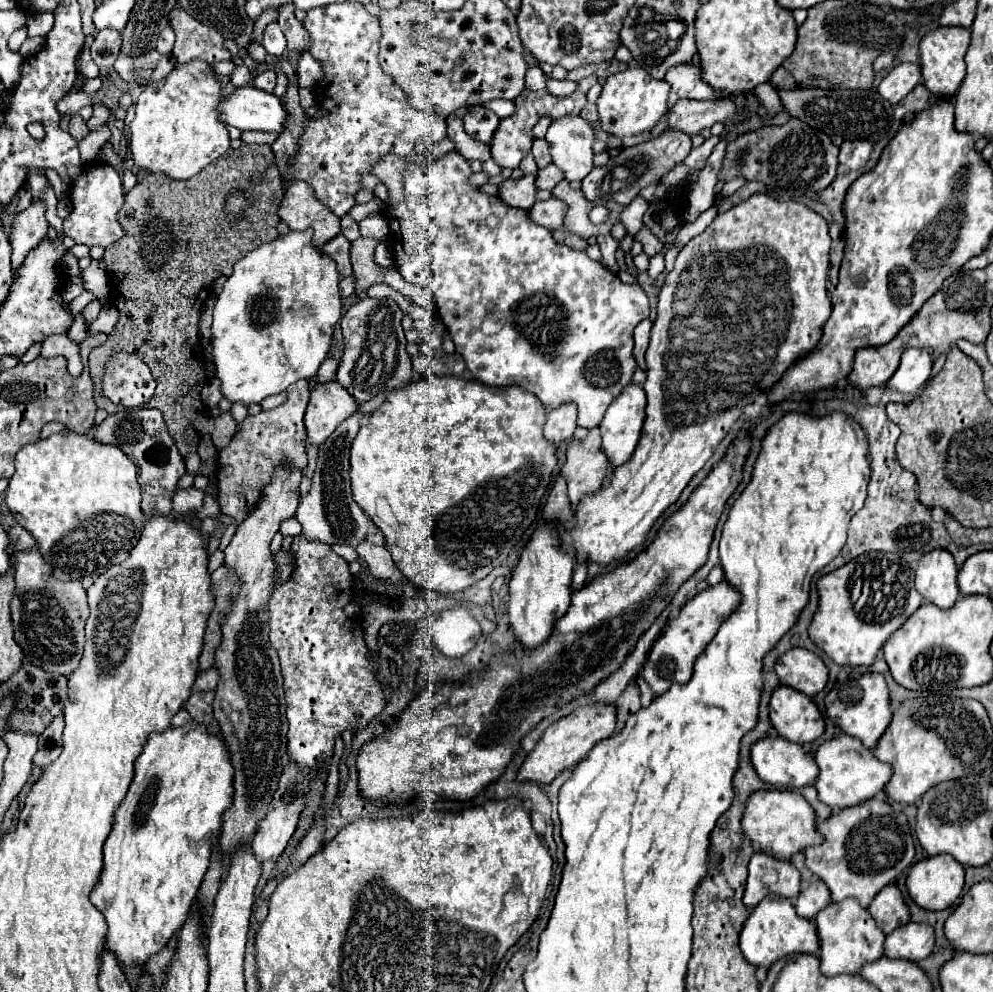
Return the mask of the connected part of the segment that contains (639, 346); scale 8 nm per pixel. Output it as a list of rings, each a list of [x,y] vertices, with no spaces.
[[[642,320],[636,330],[634,330],[634,342],[636,342],[636,348],[634,348],[634,358],[638,362],[638,366],[646,368],[646,360],[644,360],[644,354],[646,354],[646,348],[648,348],[648,342],[650,342],[650,332],[652,330],[652,320]]]

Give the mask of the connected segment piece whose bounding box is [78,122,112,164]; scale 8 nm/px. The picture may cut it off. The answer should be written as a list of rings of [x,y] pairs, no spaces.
[[[104,122],[100,128],[96,130],[90,130],[80,142],[78,142],[78,149],[82,162],[88,164],[94,161],[97,154],[100,152],[100,148],[110,140],[112,132],[110,132],[110,124]]]

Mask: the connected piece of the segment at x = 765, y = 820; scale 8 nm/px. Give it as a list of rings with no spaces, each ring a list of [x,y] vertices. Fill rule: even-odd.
[[[758,790],[750,794],[744,816],[742,816],[742,832],[752,844],[760,848],[760,852],[770,854],[778,860],[790,860],[792,854],[804,850],[806,846],[820,844],[820,836],[814,832],[814,810],[796,790]]]

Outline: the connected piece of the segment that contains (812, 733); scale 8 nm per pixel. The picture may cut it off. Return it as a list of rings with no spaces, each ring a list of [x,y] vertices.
[[[790,686],[772,692],[768,712],[776,732],[790,742],[806,744],[824,732],[824,718],[812,698]]]

